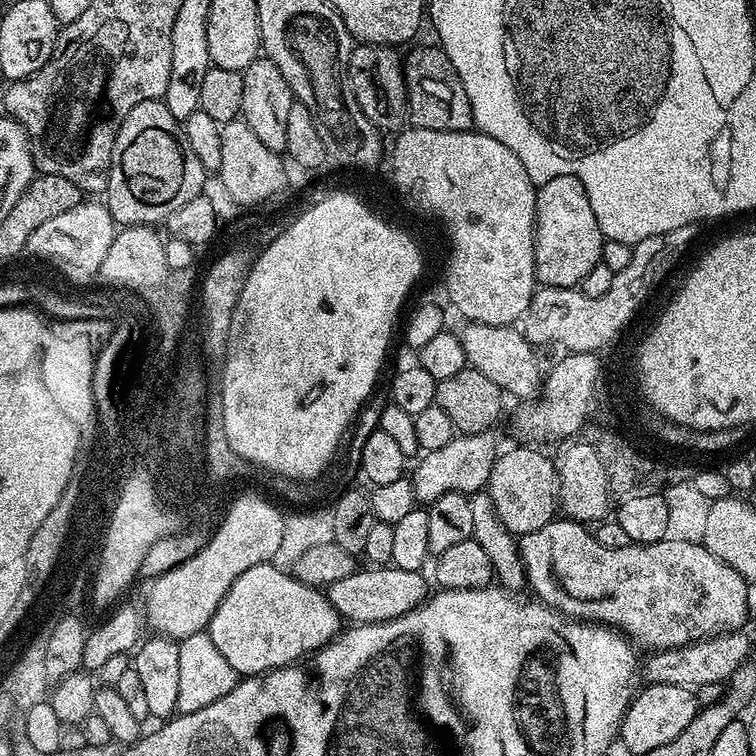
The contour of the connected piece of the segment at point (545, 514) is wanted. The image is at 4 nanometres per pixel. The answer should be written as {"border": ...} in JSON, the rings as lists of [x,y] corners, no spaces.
{"border":[[[520,446],[512,448],[509,452],[501,451],[494,462],[494,470],[490,470],[487,493],[494,502],[496,511],[500,513],[500,521],[508,527],[509,532],[517,537],[530,534],[530,530],[542,530],[554,519],[558,512],[558,477],[555,463],[548,460],[539,452],[536,446]]]}

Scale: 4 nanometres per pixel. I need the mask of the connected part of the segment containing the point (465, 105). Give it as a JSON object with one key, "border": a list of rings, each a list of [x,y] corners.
{"border":[[[416,48],[409,56],[403,57],[402,63],[408,91],[406,116],[415,127],[447,132],[466,132],[473,127],[470,98],[466,98],[466,90],[462,90],[462,78],[458,78],[443,48]]]}

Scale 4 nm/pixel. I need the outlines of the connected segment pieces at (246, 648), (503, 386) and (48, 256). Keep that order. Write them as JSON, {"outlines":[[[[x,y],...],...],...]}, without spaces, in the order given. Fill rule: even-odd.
{"outlines":[[[[269,562],[250,566],[246,574],[237,578],[218,610],[214,610],[206,629],[222,658],[244,678],[273,672],[275,668],[311,657],[342,631],[340,612],[334,610],[321,589],[302,583],[291,571],[283,572],[274,565]]],[[[471,322],[463,326],[464,332],[461,331],[459,337],[468,364],[486,374],[486,378],[490,378],[490,382],[509,397],[517,396],[524,400],[520,402],[535,401],[542,388],[542,368],[540,372],[537,349],[524,337],[523,331],[516,326],[486,326]]],[[[85,199],[78,206],[50,218],[50,222],[42,222],[28,239],[27,251],[53,264],[72,284],[88,284],[99,277],[102,258],[106,258],[106,250],[110,250],[110,242],[118,231],[107,203],[95,204],[92,200],[95,199]]]]}

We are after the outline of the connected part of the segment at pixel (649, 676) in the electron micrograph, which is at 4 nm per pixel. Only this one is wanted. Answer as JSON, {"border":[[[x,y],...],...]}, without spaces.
{"border":[[[741,631],[719,633],[704,640],[697,640],[684,647],[668,648],[653,653],[645,666],[641,667],[641,677],[648,684],[682,685],[699,688],[702,685],[722,684],[732,676],[734,670],[749,657],[748,640]]]}

